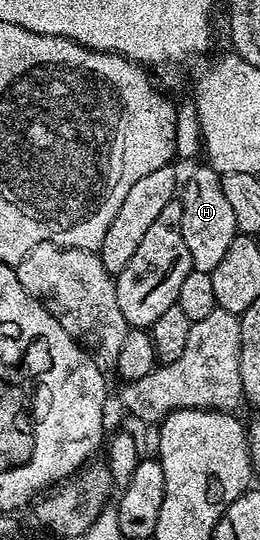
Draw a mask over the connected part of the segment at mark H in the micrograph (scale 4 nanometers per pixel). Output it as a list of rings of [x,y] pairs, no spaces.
[[[212,167],[196,168],[189,174],[185,184],[183,181],[178,196],[182,206],[182,238],[186,238],[186,250],[190,250],[192,267],[198,272],[212,273],[214,266],[222,262],[230,242],[234,242],[238,235],[234,210],[230,207],[226,194],[222,194],[220,177]]]

